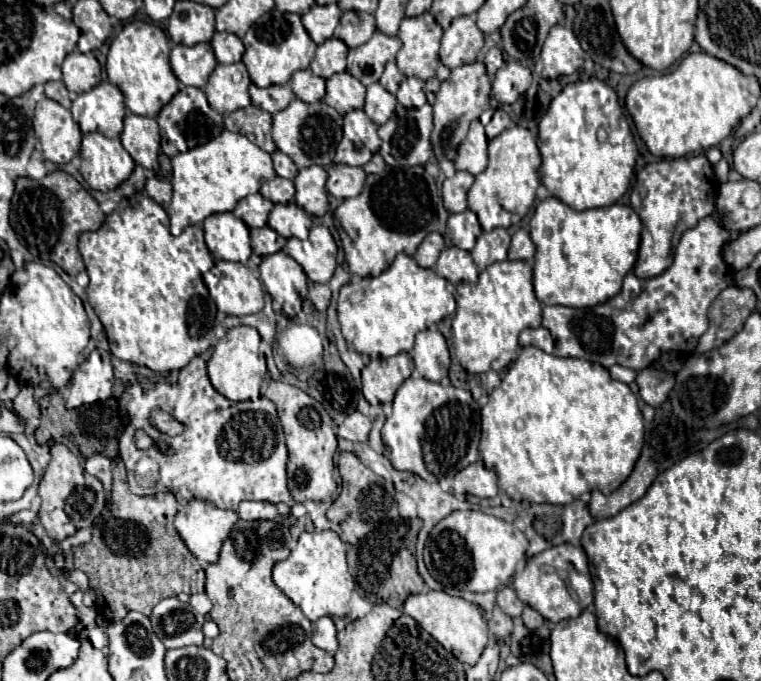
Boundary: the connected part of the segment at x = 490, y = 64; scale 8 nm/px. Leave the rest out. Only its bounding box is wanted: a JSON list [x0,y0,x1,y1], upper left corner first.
[481,47,503,79]

